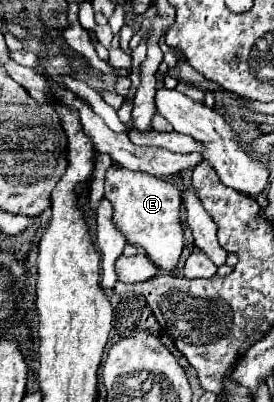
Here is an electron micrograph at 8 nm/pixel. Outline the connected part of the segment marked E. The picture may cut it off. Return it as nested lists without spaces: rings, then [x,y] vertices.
[[[110,166],[106,174],[106,192],[104,196],[114,208],[112,222],[120,230],[128,244],[140,246],[146,256],[166,272],[176,272],[182,248],[184,248],[184,230],[180,222],[180,192],[150,174],[126,170],[122,166]]]

